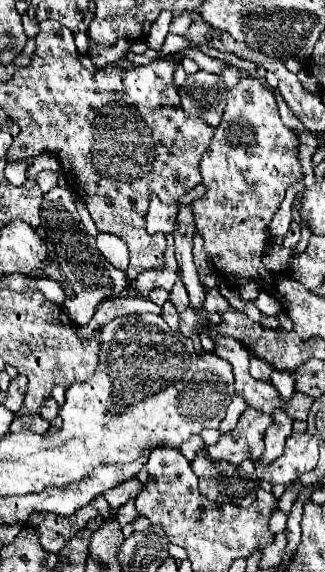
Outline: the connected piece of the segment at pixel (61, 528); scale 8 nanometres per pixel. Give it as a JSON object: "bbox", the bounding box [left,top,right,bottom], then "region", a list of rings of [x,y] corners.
{"bbox":[27,496,109,554],"region":[[[97,496],[89,506],[77,510],[71,516],[33,514],[27,524],[31,524],[33,530],[39,532],[41,546],[47,552],[57,554],[71,536],[75,536],[79,530],[83,530],[87,526],[87,522],[91,518],[95,518],[95,514],[101,514],[103,518],[109,516],[109,506],[107,506],[107,502],[105,502],[103,496]]]}

